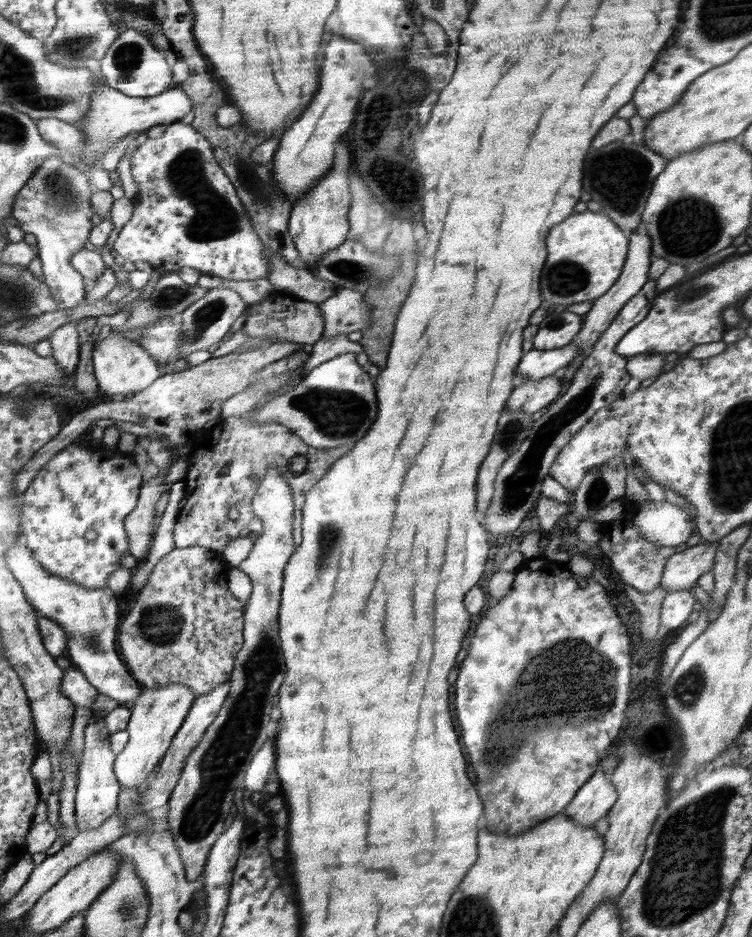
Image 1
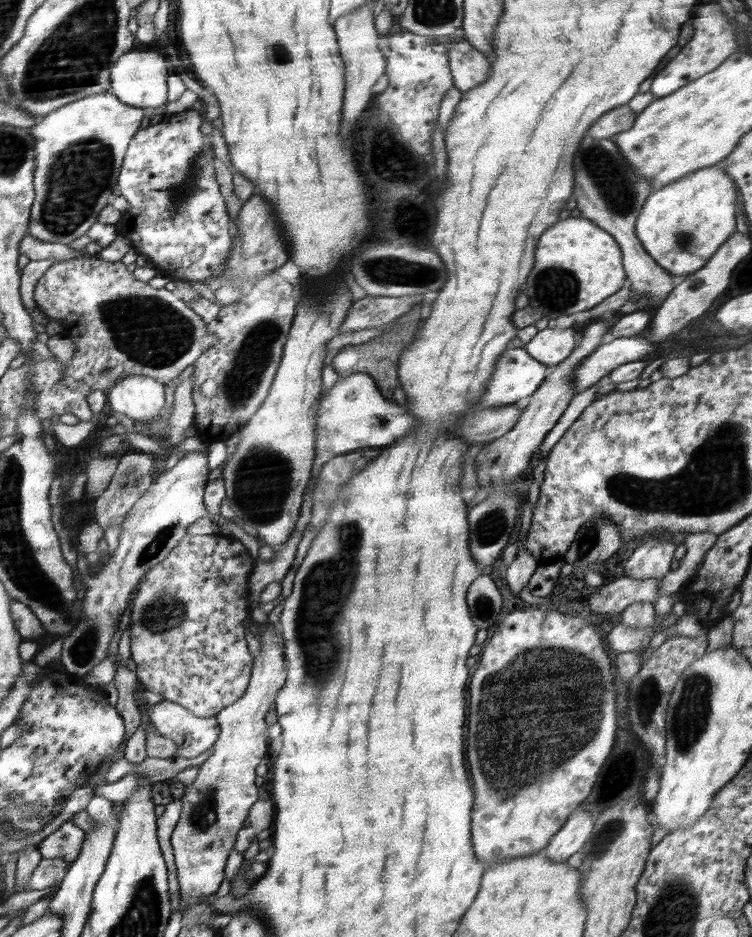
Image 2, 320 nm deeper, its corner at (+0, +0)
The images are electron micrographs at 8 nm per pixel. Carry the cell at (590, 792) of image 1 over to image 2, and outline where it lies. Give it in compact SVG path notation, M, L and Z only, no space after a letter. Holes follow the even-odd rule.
M576 810L559 833L551 839L544 853L554 863L568 861L572 855L582 851L594 832L595 822L584 810Z

